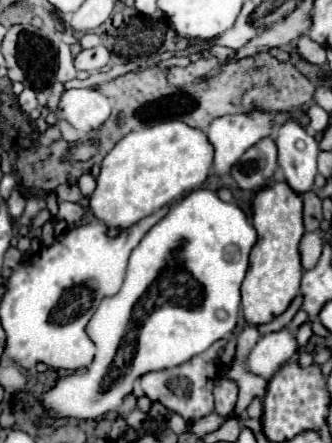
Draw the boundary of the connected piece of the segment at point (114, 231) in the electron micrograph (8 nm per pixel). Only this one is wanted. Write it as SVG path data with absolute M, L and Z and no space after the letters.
M163 121L143 127L125 135L103 159L97 187L89 197L89 209L95 219L107 225L109 237L117 237L139 219L201 187L209 175L211 161L213 149L207 135L183 125L183 121Z

